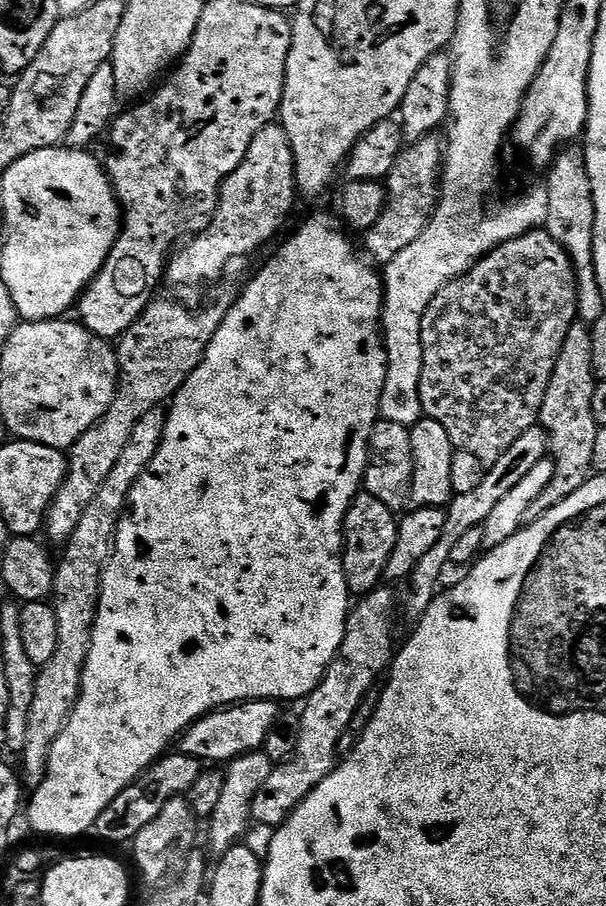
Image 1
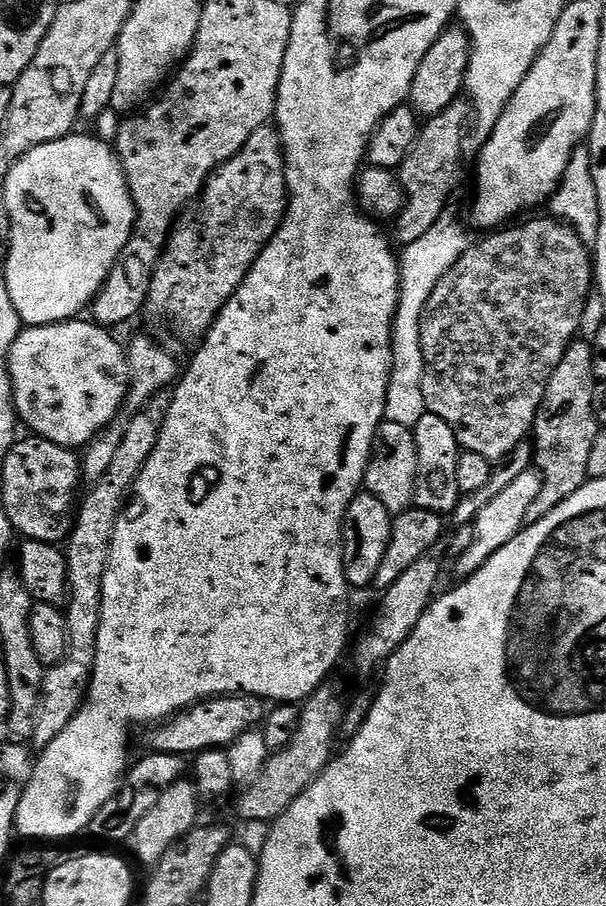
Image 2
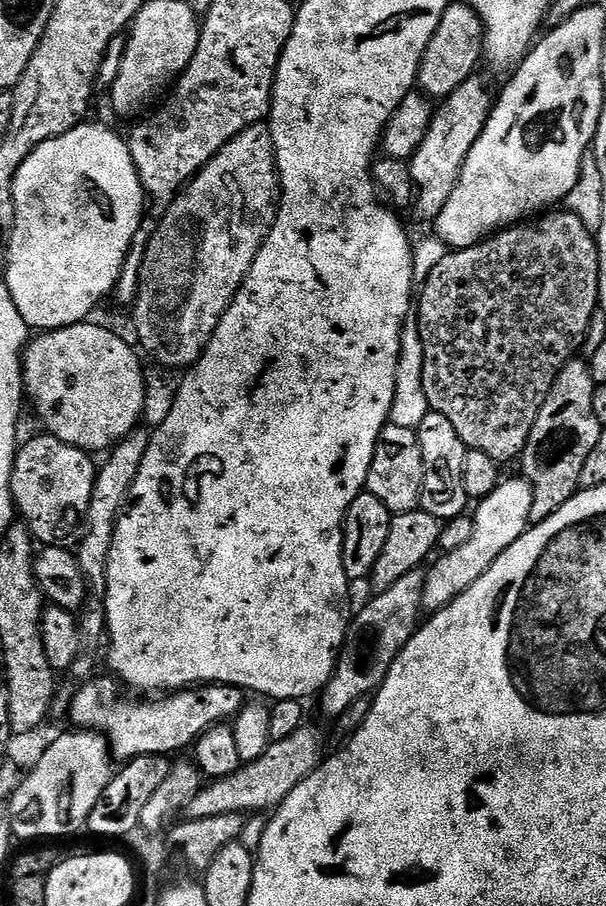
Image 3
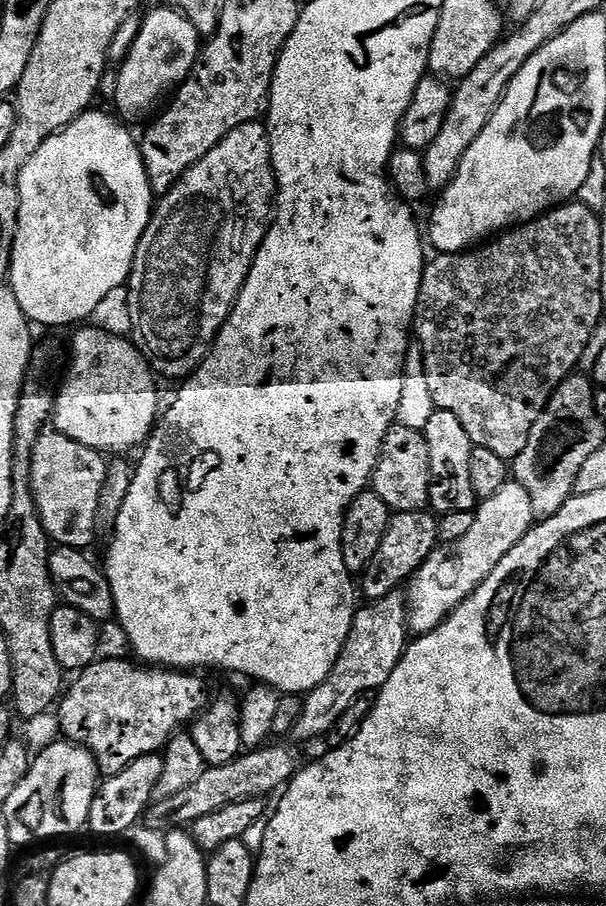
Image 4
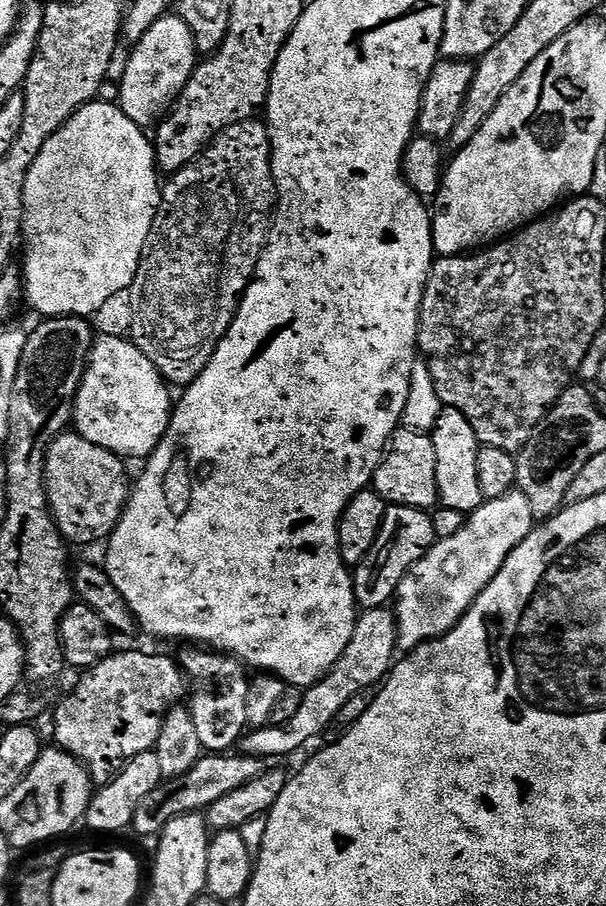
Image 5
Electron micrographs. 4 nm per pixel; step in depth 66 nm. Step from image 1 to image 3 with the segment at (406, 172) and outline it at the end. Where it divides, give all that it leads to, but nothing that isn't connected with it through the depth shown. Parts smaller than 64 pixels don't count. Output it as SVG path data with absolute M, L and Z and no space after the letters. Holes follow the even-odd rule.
M473 74L466 78L466 82L462 82L462 86L458 86L458 90L443 97L435 105L422 146L418 146L410 161L412 181L416 183L414 213L416 212L418 219L434 222L438 214L442 214L442 206L446 206L450 194L454 194L454 186L458 186L462 166L490 118L493 103L493 93L492 96L488 93L483 78L480 74Z

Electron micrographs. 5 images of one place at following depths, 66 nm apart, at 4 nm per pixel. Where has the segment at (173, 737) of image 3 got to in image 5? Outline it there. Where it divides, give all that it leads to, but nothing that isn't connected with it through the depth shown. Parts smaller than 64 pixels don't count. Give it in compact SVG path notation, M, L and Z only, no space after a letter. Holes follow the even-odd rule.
M120 650L113 651L112 655L107 656L102 662L95 664L94 667L87 669L81 676L84 677L77 682L76 689L56 708L56 717L52 720L52 732L56 735L55 747L59 751L70 753L76 761L83 764L93 785L109 784L128 765L130 758L138 758L138 754L151 752L155 749L158 742L158 734L162 730L164 716L170 709L177 707L183 701L180 700L183 696L185 699L189 695L188 682L184 675L184 669L180 667L179 663L173 657L171 660L168 656L151 656L148 652L120 652Z

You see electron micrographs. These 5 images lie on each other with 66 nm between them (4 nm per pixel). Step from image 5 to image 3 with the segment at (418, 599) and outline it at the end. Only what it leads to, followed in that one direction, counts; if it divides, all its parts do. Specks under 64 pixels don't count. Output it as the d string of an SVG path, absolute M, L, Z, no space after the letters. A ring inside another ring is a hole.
M505 479L484 500L479 501L474 508L474 534L470 542L466 542L460 549L453 552L445 552L435 557L436 565L429 567L426 571L426 582L424 583L424 608L429 613L439 612L458 594L462 594L486 570L490 570L492 563L502 555L509 546L517 540L523 532L528 531L530 525L530 506L532 505L532 486L527 480Z

